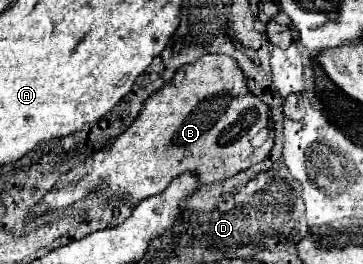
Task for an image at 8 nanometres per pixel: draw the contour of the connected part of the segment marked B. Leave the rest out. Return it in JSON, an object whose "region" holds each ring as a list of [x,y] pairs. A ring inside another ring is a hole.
{"region":[[[205,54],[197,62],[179,68],[173,80],[169,80],[161,90],[153,92],[143,102],[143,108],[135,122],[121,136],[117,136],[99,152],[91,154],[83,164],[63,174],[53,186],[53,190],[33,208],[33,214],[39,216],[53,208],[67,208],[73,202],[83,200],[93,190],[103,192],[107,196],[121,194],[131,204],[137,204],[135,200],[143,200],[163,192],[169,186],[169,182],[183,172],[195,172],[201,184],[225,180],[265,160],[273,144],[275,126],[271,118],[271,108],[247,88],[247,76],[239,68],[237,60],[225,54]]]}

